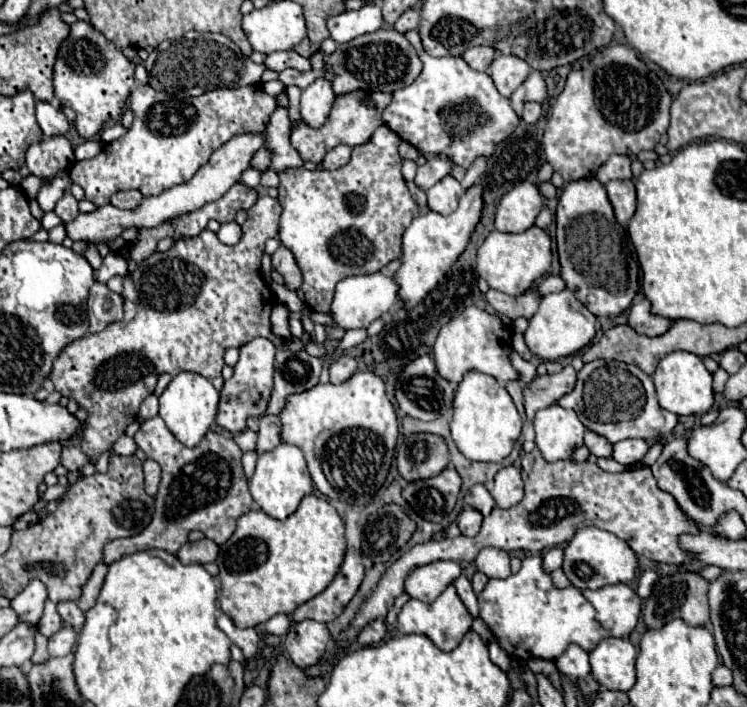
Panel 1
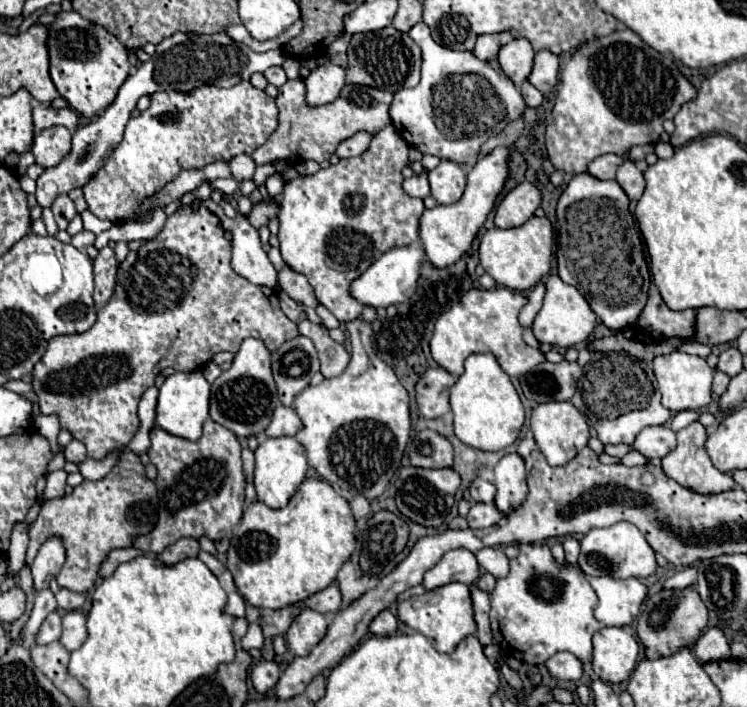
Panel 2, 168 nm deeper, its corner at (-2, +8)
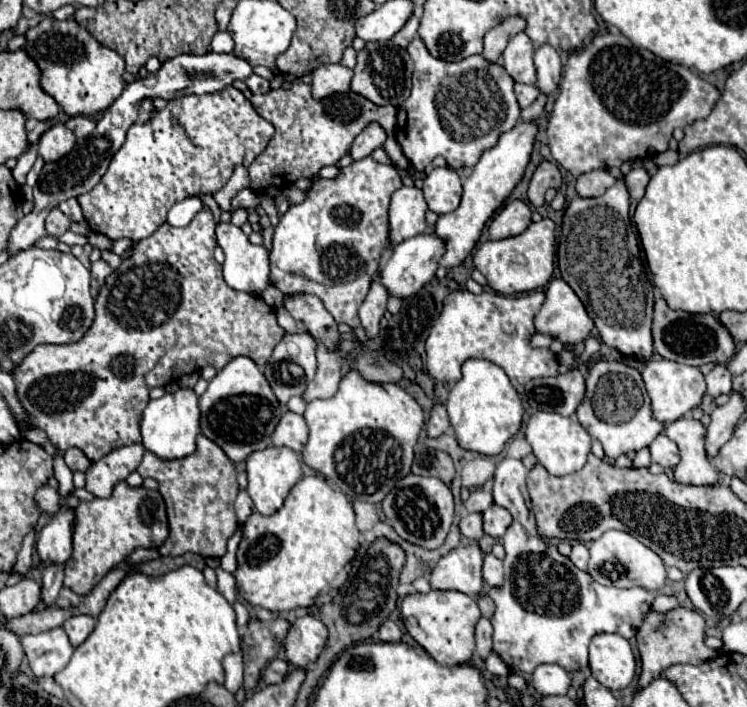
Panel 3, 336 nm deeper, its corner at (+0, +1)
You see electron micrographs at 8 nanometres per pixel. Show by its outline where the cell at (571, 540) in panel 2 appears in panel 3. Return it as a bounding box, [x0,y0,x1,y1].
[569,543,589,569]

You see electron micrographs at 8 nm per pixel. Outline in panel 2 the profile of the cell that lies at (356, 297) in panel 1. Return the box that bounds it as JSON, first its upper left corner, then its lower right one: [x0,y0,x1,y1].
[351,246,425,308]

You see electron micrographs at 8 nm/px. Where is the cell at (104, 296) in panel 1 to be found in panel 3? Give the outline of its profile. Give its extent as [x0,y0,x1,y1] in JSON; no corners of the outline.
[91,261,113,291]

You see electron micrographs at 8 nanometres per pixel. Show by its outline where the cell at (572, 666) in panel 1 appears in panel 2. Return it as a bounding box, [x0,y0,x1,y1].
[545,652,583,682]

